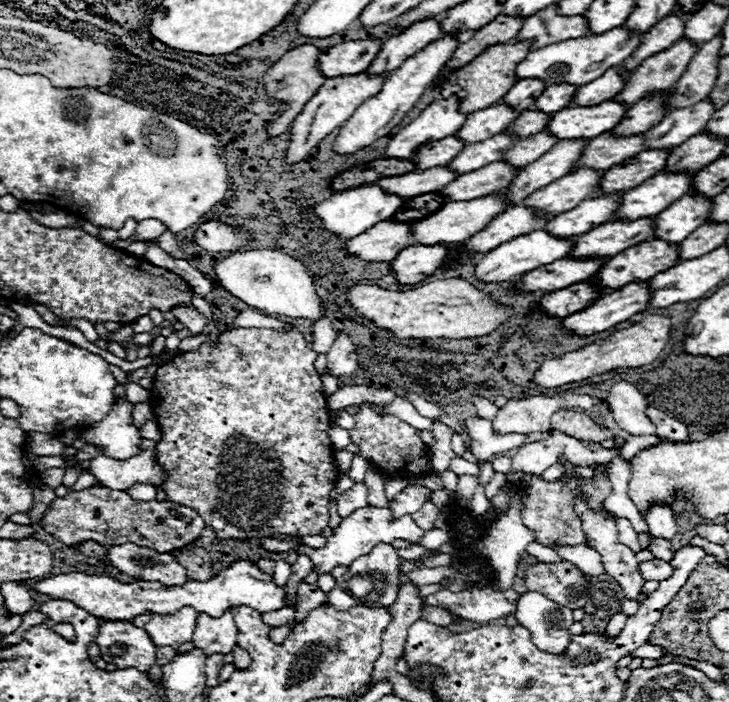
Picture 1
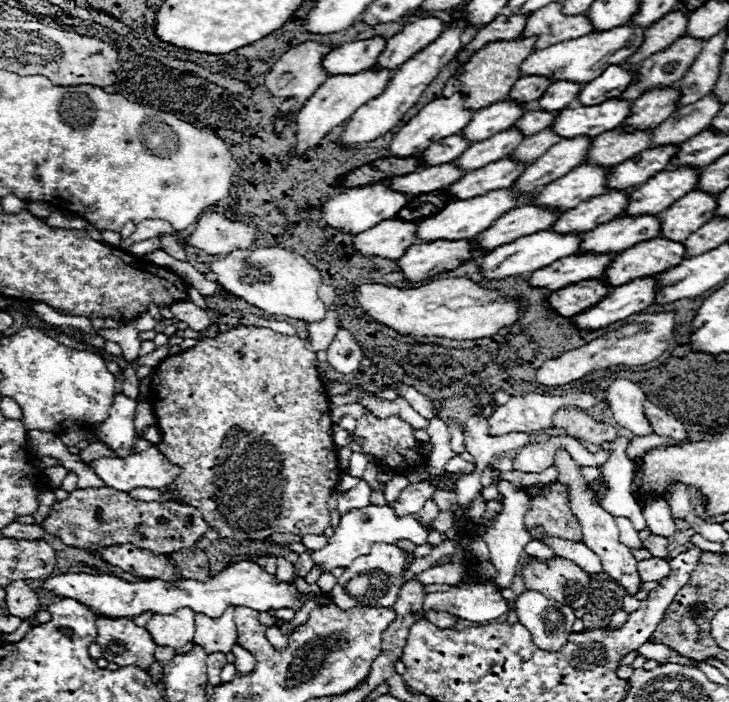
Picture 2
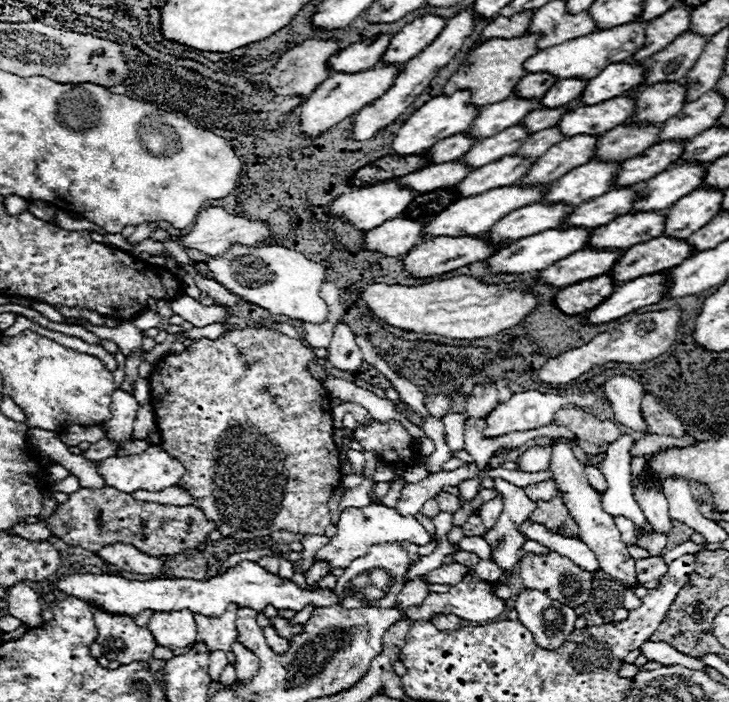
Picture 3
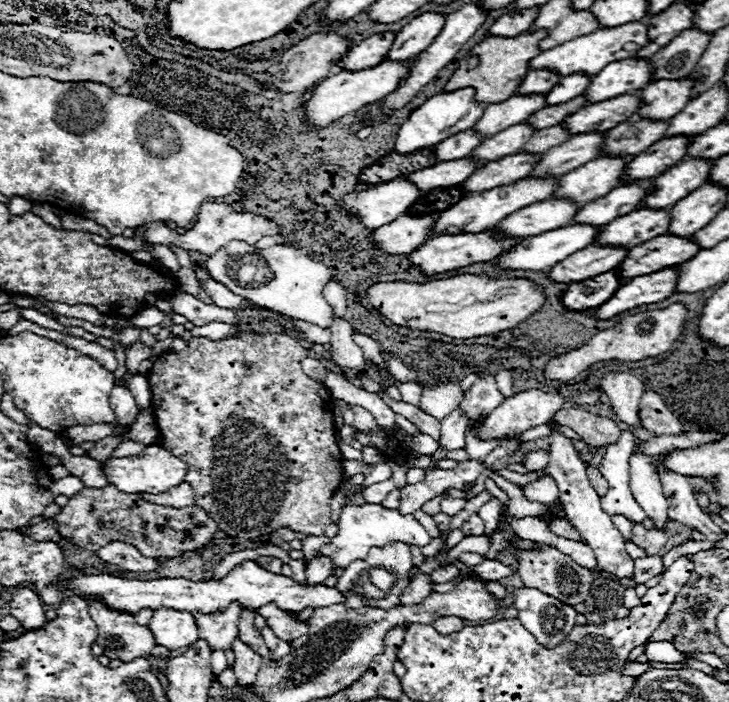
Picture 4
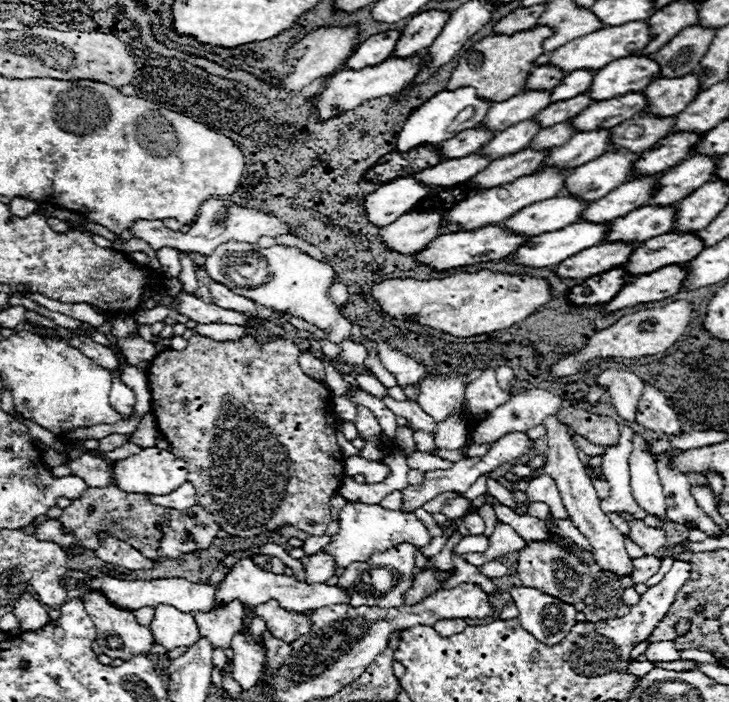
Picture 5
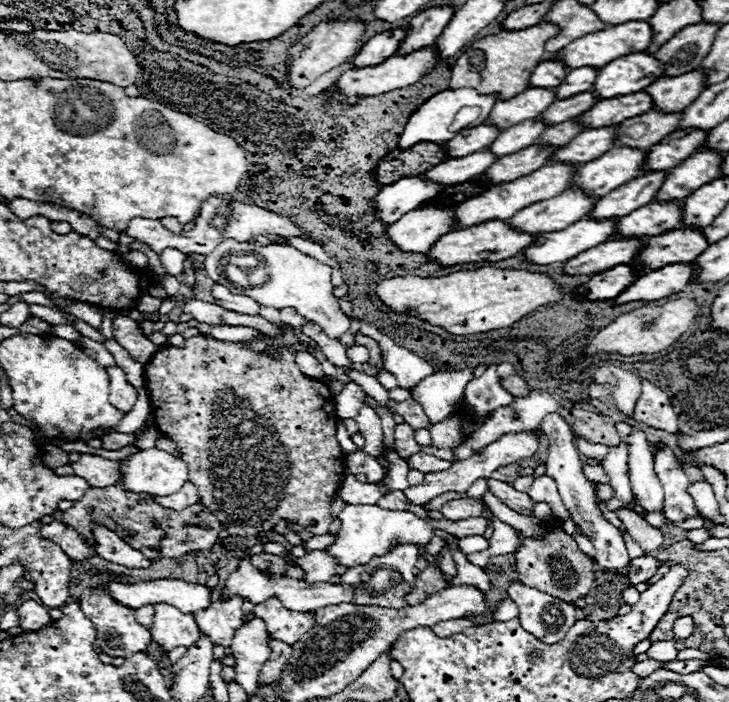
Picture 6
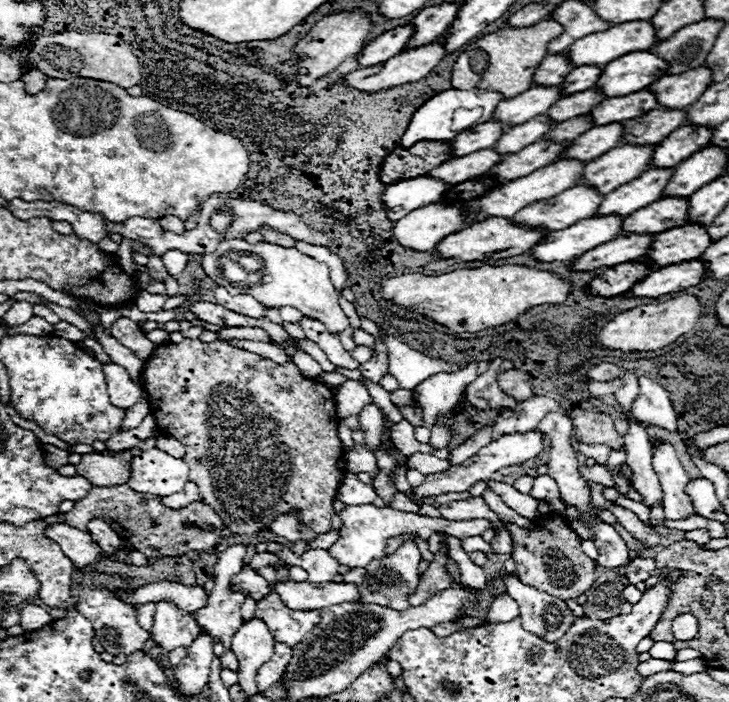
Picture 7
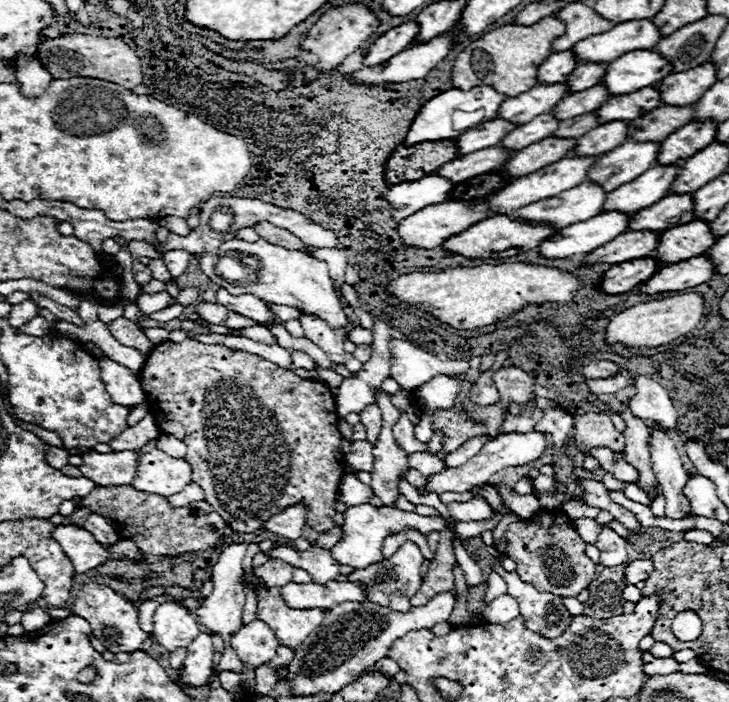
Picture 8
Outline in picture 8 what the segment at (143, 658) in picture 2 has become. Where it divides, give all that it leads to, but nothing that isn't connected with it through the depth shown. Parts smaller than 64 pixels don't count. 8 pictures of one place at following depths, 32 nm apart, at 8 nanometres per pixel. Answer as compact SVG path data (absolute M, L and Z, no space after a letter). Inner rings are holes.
M86 584L76 594L76 600L74 600L70 610L76 612L76 614L82 614L82 618L86 618L90 622L94 636L112 654L118 654L118 652L136 652L136 650L140 650L142 642L148 638L148 634L138 626L138 610L136 610L136 606L132 602L128 602L126 598L122 598L120 594L116 594L108 586Z

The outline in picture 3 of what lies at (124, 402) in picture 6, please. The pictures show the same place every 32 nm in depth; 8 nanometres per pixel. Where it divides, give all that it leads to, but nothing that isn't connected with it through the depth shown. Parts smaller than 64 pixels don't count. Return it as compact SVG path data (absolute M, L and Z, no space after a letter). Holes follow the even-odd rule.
M114 390L112 406L110 406L112 418L108 422L104 422L102 426L106 428L106 438L110 442L114 442L116 446L134 440L132 424L136 418L136 408L138 408L138 402L134 400L134 396L126 394L122 390Z

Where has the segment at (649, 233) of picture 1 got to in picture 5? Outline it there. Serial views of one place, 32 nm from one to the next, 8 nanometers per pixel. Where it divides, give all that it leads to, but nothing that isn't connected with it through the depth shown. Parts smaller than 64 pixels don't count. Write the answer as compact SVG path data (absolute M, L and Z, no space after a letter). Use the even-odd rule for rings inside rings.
M642 206L634 210L634 214L626 214L626 218L616 218L610 222L610 230L606 232L602 242L632 242L642 244L654 236L670 232L674 226L674 206Z

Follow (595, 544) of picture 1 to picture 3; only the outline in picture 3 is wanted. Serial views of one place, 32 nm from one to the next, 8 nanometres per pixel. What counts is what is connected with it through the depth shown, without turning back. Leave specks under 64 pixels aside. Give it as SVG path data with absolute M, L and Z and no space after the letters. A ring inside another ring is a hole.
M560 442L554 448L552 454L552 464L550 470L554 472L554 480L560 486L560 490L564 492L566 498L566 508L570 508L572 518L578 522L580 526L580 540L598 556L600 568L610 574L612 578L620 580L628 590L636 590L638 586L638 578L636 578L636 560L630 556L626 544L622 544L620 540L620 532L614 524L614 518L602 510L600 506L600 494L588 484L586 476L584 476L584 466L574 458L574 454L570 452L566 442Z

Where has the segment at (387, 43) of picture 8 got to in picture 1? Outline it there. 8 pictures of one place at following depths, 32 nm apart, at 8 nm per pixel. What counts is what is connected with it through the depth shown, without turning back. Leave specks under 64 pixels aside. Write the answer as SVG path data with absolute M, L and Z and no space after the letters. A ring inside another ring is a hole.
M350 40L320 52L318 68L326 78L354 76L364 72L378 54L382 40Z

